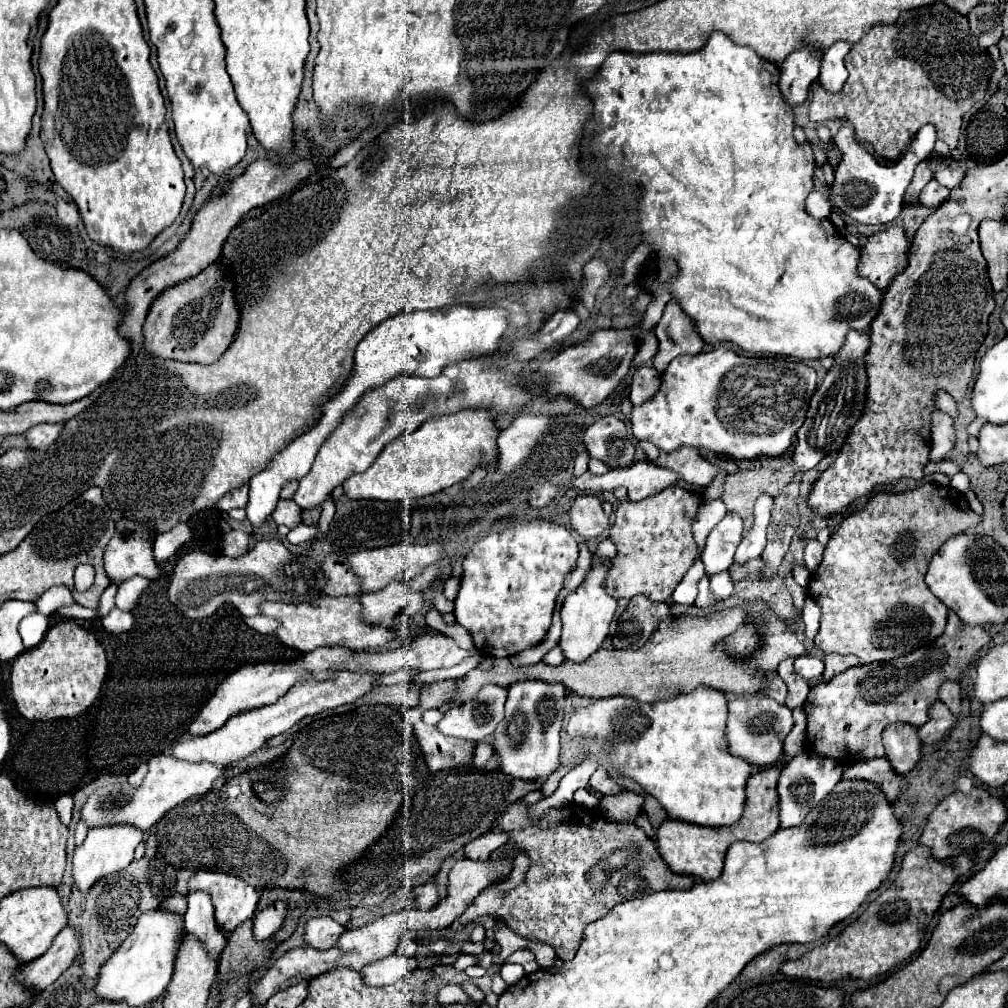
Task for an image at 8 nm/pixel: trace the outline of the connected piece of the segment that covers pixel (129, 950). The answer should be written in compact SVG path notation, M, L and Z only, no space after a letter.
M151 909L143 913L125 943L103 965L95 993L105 1001L127 1001L131 1007L143 1007L155 1001L171 981L183 933L183 917L179 913L165 909Z

